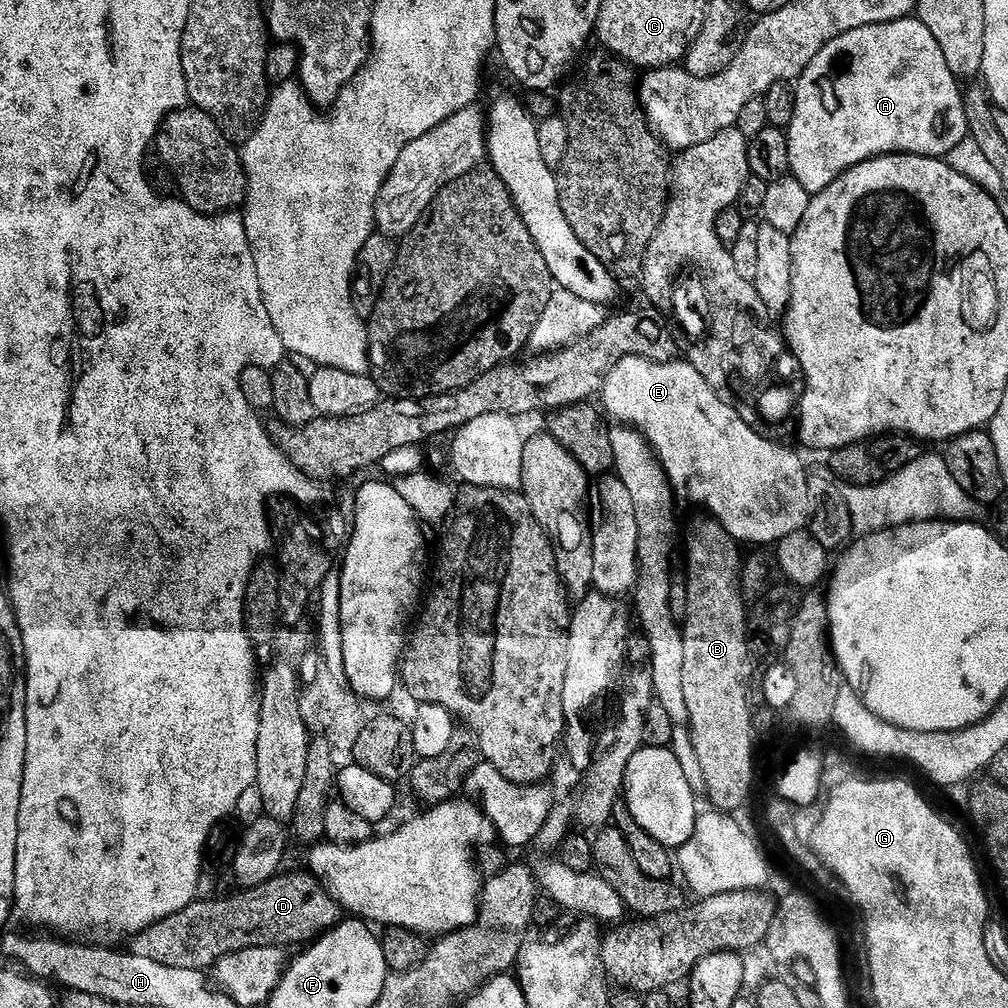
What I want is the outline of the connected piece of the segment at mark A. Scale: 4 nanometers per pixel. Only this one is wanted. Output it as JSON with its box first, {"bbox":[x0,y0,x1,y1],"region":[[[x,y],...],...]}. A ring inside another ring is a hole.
{"bbox":[786,18,969,194],"region":[[[905,18],[886,22],[885,24],[871,24],[862,26],[858,30],[850,30],[834,42],[830,42],[820,53],[812,59],[810,66],[806,66],[804,73],[795,81],[796,105],[794,106],[794,118],[790,126],[786,129],[789,146],[789,166],[791,175],[796,177],[798,182],[802,182],[804,189],[815,194],[826,190],[843,174],[848,168],[853,168],[856,164],[861,164],[867,160],[872,160],[876,156],[891,156],[893,154],[907,154],[910,156],[935,156],[937,158],[947,157],[958,142],[969,139],[968,127],[966,126],[966,110],[964,109],[964,93],[961,81],[946,66],[946,58],[942,55],[942,49],[938,47],[938,41],[934,34],[926,30],[926,26],[919,18]]]}

